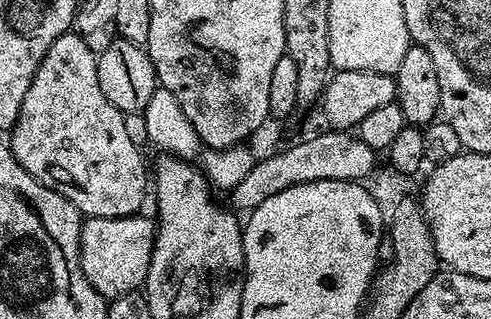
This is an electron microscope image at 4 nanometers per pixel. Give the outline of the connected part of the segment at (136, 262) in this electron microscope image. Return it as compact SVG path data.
M143 214L121 218L89 216L84 219L79 239L79 261L85 278L89 278L97 294L114 298L144 287L155 245L156 227L156 221L146 220Z

